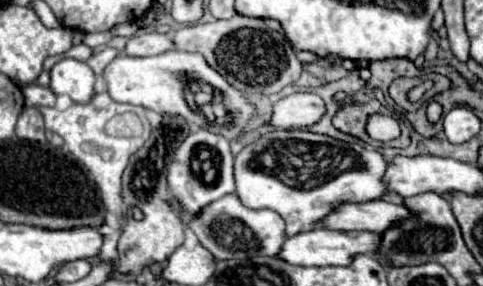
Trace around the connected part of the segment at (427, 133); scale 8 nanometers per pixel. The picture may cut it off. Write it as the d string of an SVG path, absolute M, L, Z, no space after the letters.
M422 105L422 109L420 109L420 111L416 111L416 113L408 113L408 119L410 119L412 127L414 127L420 135L424 135L424 137L432 137L432 135L436 135L436 133L434 133L434 129L432 129L432 125L430 125L430 123L428 123L428 119L426 119L424 105Z

